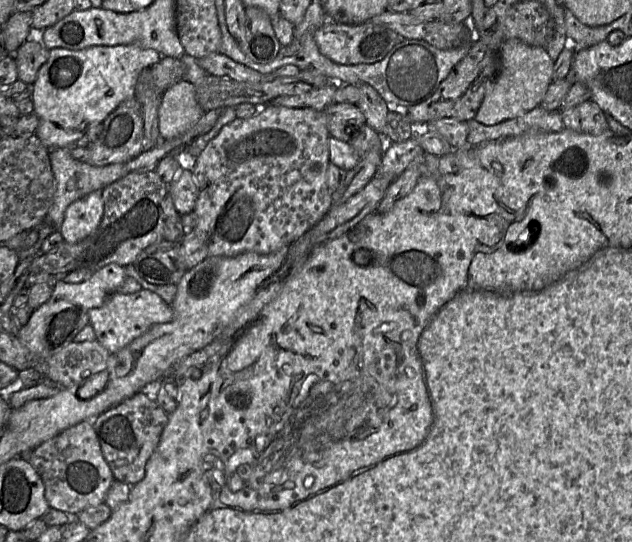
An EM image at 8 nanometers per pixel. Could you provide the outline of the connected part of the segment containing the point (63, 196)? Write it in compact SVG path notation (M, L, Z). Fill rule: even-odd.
M71 147L50 149L49 160L56 180L56 190L53 204L44 222L50 224L56 231L59 231L61 228L65 211L73 202L87 196L93 191L103 190L112 183L125 177L126 174L126 163L116 163L102 167L92 166L86 162L80 162L74 159L71 155Z

